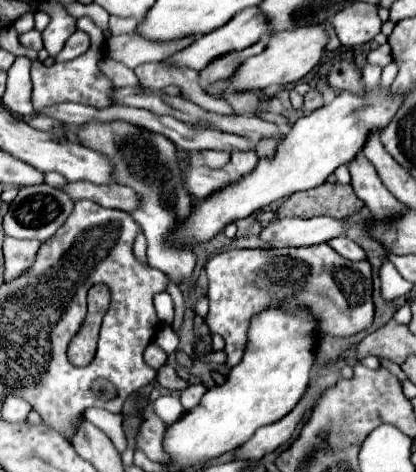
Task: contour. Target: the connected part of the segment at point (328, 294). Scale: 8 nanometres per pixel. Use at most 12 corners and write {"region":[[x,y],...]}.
{"region":[[327,244],[225,250],[205,324],[227,366],[251,316],[307,306],[319,334],[373,322],[371,264]]}

